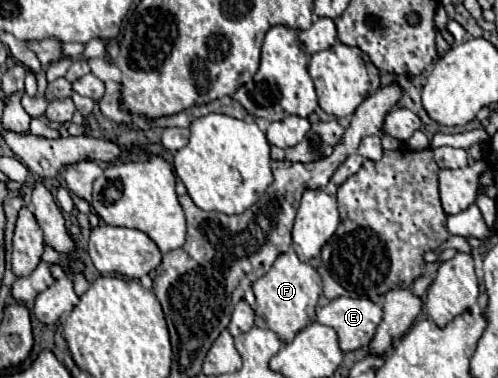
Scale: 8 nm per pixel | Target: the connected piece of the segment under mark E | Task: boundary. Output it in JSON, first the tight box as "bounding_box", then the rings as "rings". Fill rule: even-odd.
{"bounding_box":[317,297,383,353],"rings":[[[337,297],[317,309],[317,321],[337,331],[343,353],[369,345],[381,319],[383,309],[367,297]]]}

